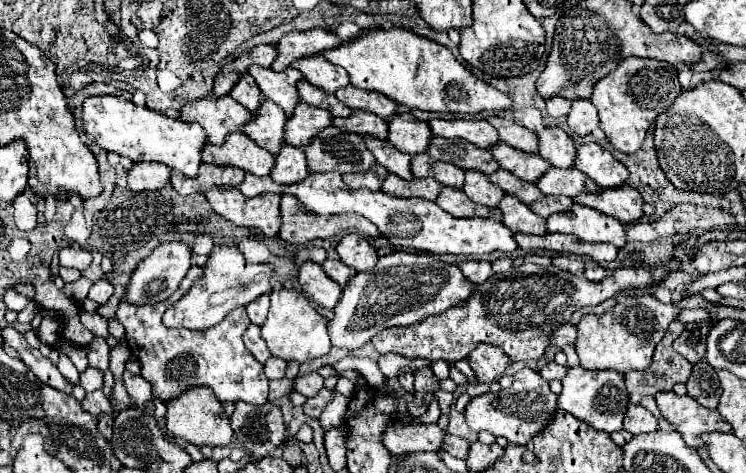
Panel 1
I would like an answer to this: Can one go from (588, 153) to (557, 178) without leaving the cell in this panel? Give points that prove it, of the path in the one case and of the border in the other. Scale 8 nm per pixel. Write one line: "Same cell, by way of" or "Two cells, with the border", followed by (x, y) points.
Two cells, with the border (574, 166), (576, 167), (576, 169), (582, 171), (582, 173), (586, 173), (588, 177), (591, 177), (595, 181), (595, 184), (598, 184), (601, 188)

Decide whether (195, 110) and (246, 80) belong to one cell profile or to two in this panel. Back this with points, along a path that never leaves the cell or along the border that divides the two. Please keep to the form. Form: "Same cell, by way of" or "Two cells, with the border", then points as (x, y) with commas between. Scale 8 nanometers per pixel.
Two cells, with the border (229, 94), (230, 97), (232, 97), (232, 99), (235, 99), (240, 105), (243, 105), (246, 109), (248, 109), (248, 111), (251, 111), (253, 113)

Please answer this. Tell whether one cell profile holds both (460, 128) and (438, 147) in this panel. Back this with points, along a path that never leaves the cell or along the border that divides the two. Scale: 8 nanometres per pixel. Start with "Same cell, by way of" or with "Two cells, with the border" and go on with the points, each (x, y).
Two cells, with the border (433, 135), (439, 135), (440, 137), (447, 138), (463, 139), (464, 141), (477, 145), (480, 149), (489, 150)

